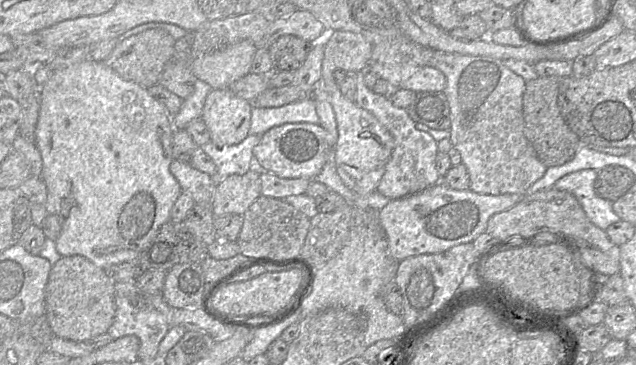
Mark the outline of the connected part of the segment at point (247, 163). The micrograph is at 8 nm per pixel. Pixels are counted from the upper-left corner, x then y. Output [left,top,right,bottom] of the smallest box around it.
[201,135,262,186]

